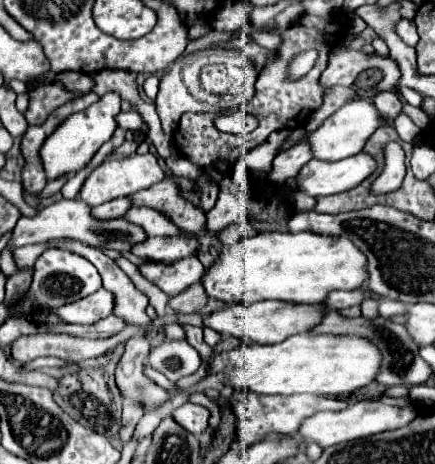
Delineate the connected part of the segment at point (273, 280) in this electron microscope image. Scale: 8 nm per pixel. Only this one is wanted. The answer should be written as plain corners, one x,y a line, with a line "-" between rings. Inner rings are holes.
271,231
271,233
259,233
255,237
247,237
237,245
223,249
215,265
209,271
205,271
201,281
209,297
231,305
231,303
257,303
267,299
281,299
281,301
293,301
293,303
319,303
331,291
337,291
337,289
353,291
363,287
367,279
369,279
367,257
349,237
329,237
329,235
317,235
311,231
301,231
295,235

